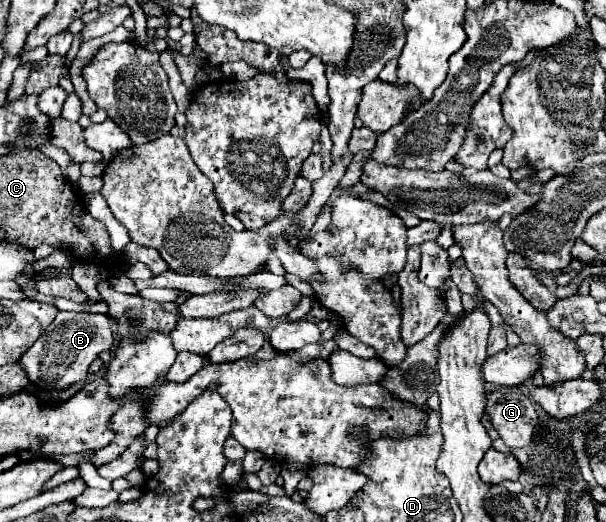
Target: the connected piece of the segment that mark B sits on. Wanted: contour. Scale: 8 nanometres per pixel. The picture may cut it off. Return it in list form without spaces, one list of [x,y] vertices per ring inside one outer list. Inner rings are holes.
[[[60,313],[38,341],[20,359],[32,383],[46,389],[64,389],[86,377],[90,363],[100,351],[112,349],[114,319],[108,315],[90,313]]]

